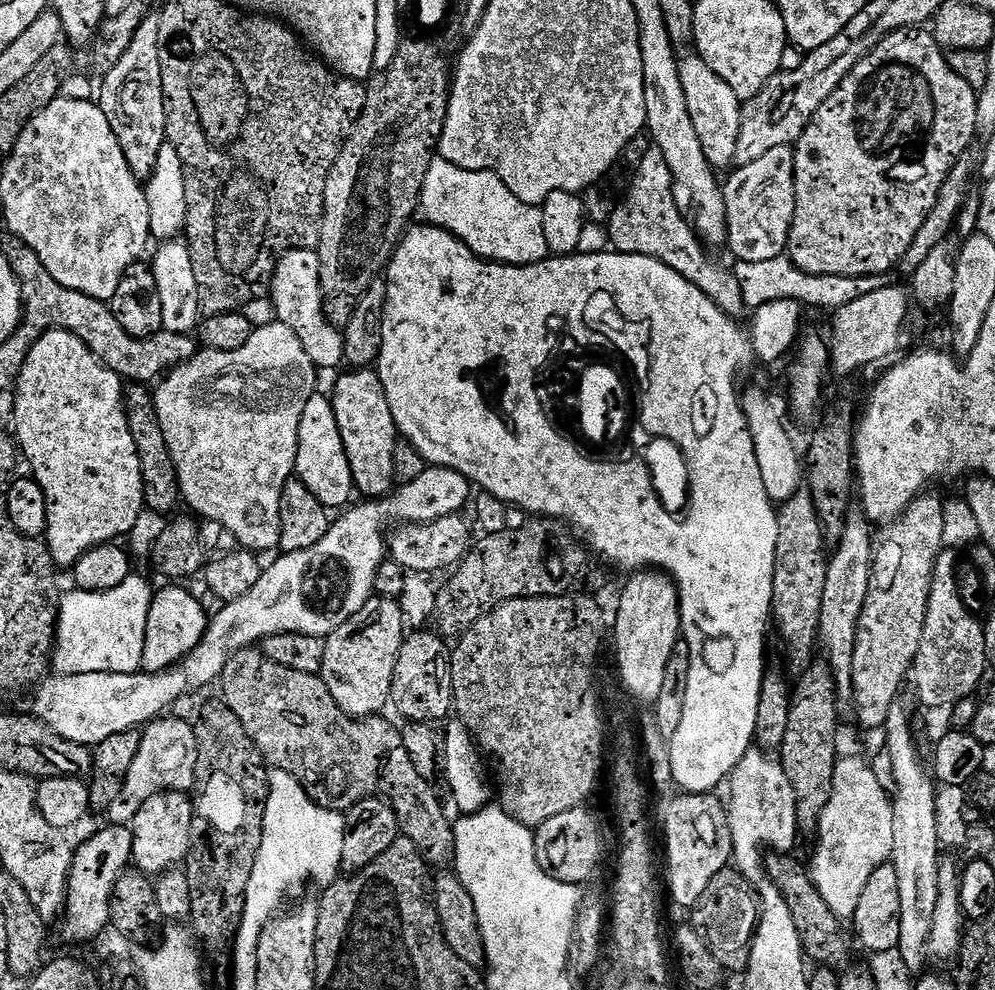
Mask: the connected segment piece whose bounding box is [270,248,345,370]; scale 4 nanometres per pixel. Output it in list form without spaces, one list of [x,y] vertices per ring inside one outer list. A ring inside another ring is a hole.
[[[292,248],[276,262],[270,281],[270,301],[276,307],[275,319],[290,326],[302,342],[302,350],[310,354],[317,369],[336,368],[345,363],[344,333],[331,324],[324,313],[324,299],[320,289],[320,254],[312,248]]]

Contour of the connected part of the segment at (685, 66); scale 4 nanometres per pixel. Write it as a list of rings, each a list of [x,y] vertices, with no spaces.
[[[691,54],[679,61],[682,90],[686,94],[686,110],[690,110],[690,122],[698,134],[698,142],[702,142],[702,150],[713,170],[731,169],[736,160],[738,146],[738,130],[740,129],[740,109],[742,101],[710,66],[706,66],[699,54]]]

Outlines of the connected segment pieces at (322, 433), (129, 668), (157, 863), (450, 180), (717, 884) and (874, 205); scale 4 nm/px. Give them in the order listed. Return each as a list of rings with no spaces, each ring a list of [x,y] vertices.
[[[317,394],[306,402],[302,422],[298,426],[298,454],[296,455],[295,475],[329,510],[343,509],[351,496],[354,485],[350,474],[350,462],[346,458],[346,446],[342,446],[342,434],[338,430],[338,418],[334,406],[327,395]]]
[[[133,574],[126,578],[126,582],[122,582],[122,586],[114,586],[114,590],[106,590],[105,592],[71,591],[72,592],[65,591],[60,597],[60,617],[56,619],[56,643],[50,657],[51,671],[58,676],[102,674],[103,672],[109,672],[110,674],[130,674],[131,672],[141,671],[142,650],[146,646],[146,618],[150,614],[150,606],[152,605],[152,597],[154,595],[154,588],[148,585],[147,578],[139,576],[139,574]]]
[[[156,792],[131,822],[132,864],[153,878],[168,868],[183,865],[194,839],[194,800],[186,792]]]
[[[433,159],[420,191],[418,216],[425,224],[432,224],[455,234],[473,254],[481,256],[483,260],[498,264],[537,264],[539,260],[549,259],[550,256],[546,230],[542,230],[542,207],[522,202],[490,171],[466,172],[445,160]]]
[[[729,866],[714,874],[710,886],[702,890],[691,909],[690,923],[702,934],[702,938],[710,946],[714,958],[722,962],[725,973],[743,974],[748,971],[752,937],[756,934],[756,926],[760,923],[761,903],[756,889],[735,867]]]
[[[920,26],[903,28],[890,33],[882,42],[878,42],[878,46],[869,56],[862,57],[858,66],[854,66],[854,70],[850,70],[846,78],[842,78],[838,90],[834,90],[834,94],[830,94],[830,98],[826,98],[826,102],[818,106],[814,118],[810,118],[806,130],[794,145],[796,217],[788,235],[786,255],[792,260],[794,266],[800,267],[806,274],[868,276],[893,271],[906,254],[906,250],[910,250],[914,242],[914,234],[922,230],[922,222],[926,222],[930,210],[934,210],[934,202],[938,198],[938,190],[942,190],[942,182],[946,182],[946,174],[950,174],[954,162],[958,162],[960,155],[973,147],[972,139],[977,139],[976,98],[978,93],[970,86],[966,86],[966,82],[962,82],[962,78],[958,78],[954,70],[950,70],[945,49],[941,48],[931,31],[924,31],[928,30]]]

